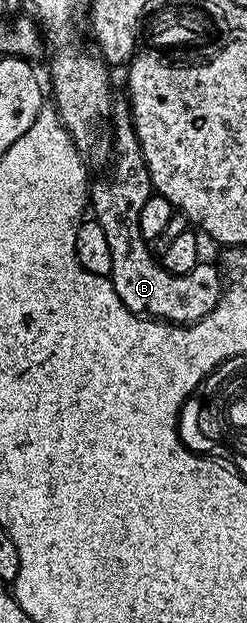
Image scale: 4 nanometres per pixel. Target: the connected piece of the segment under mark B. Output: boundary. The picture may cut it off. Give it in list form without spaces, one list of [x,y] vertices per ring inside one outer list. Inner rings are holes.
[[[126,100],[112,104],[109,129],[113,134],[113,160],[108,177],[99,177],[89,185],[89,209],[93,219],[105,231],[109,242],[109,255],[113,259],[110,280],[113,291],[129,307],[131,313],[173,325],[192,325],[217,305],[225,288],[225,277],[218,268],[200,263],[185,275],[165,271],[160,258],[151,252],[151,246],[141,235],[141,206],[153,192],[149,171],[141,155],[141,145],[131,122],[131,107]],[[219,272],[219,273],[218,273]]]

